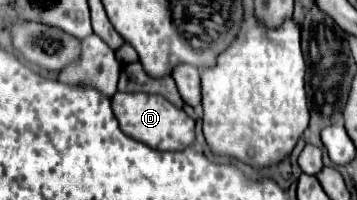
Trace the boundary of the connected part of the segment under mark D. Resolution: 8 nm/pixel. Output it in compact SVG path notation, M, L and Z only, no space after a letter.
M114 94L112 110L124 134L152 146L154 150L186 150L194 144L194 120L158 94Z

